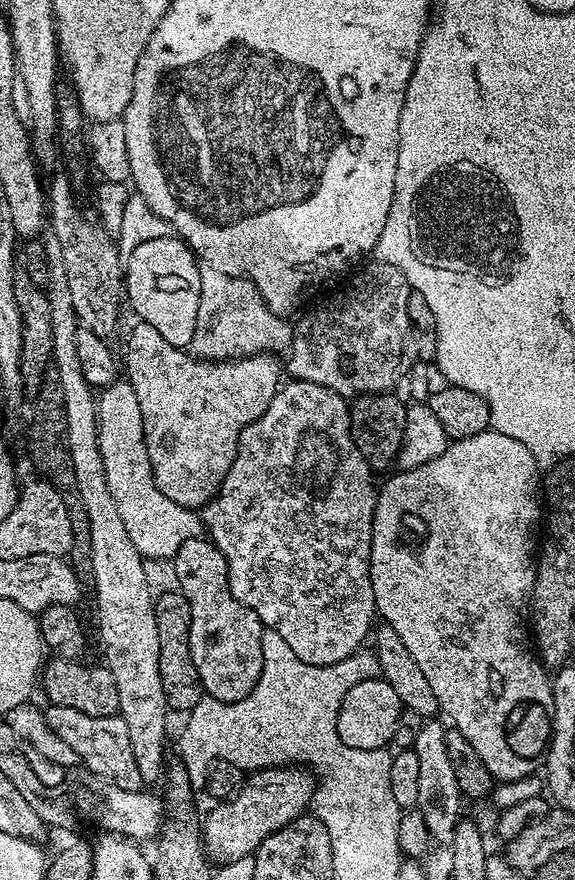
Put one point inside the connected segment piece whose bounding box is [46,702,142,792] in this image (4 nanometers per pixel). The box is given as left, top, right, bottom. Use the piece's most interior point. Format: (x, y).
(103, 744)

